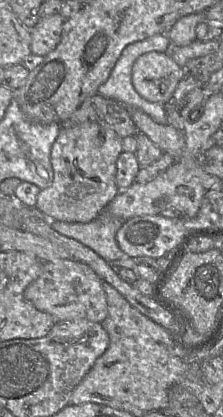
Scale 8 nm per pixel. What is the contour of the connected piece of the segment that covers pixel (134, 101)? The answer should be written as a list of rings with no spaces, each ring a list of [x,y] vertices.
[[[160,33],[128,44],[107,81],[99,87],[98,94],[118,101],[126,108],[139,109],[159,124],[167,124],[165,106],[146,100],[133,87],[132,67],[142,54],[153,51],[165,52],[169,43],[168,34]]]

